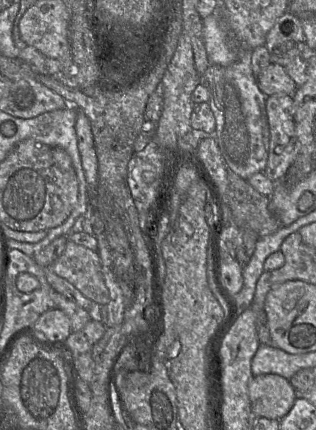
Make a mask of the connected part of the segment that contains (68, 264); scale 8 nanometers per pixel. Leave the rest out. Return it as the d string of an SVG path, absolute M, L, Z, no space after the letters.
M68 240L64 252L50 265L50 269L91 301L100 305L110 302L101 260L96 251Z

